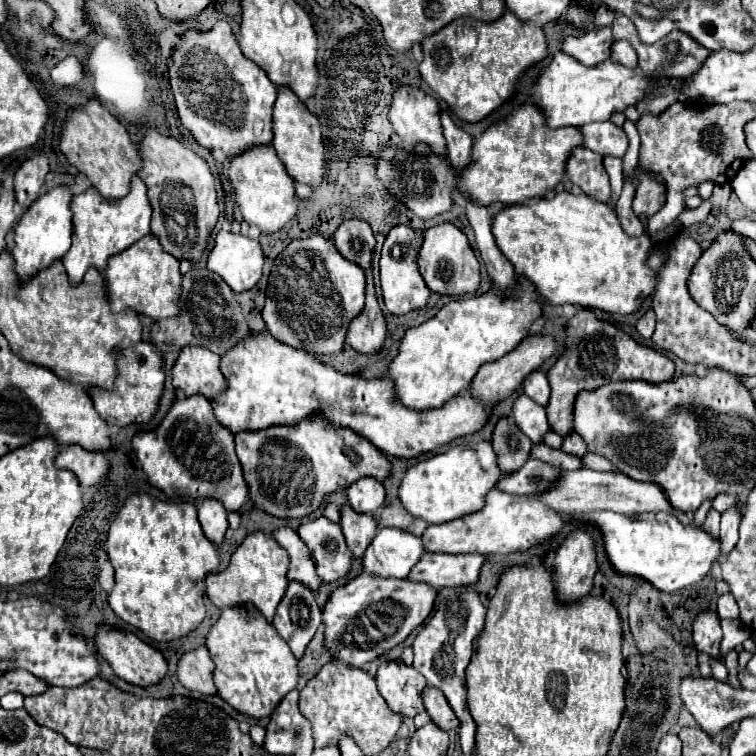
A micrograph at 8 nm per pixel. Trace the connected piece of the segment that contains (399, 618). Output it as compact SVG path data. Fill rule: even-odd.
M362 572L346 586L336 588L326 602L326 646L336 656L336 660L362 668L404 642L410 632L416 630L430 616L436 596L438 590L422 582L376 578Z

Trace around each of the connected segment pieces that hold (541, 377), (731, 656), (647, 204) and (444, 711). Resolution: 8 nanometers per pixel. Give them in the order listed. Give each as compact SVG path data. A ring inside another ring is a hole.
M536 370L532 374L526 376L524 380L524 394L528 398L532 398L536 404L544 406L548 404L548 394L550 394L550 386L548 386L548 380L546 380L546 374Z
M733 649L724 658L724 663L728 669L728 683L734 688L740 688L740 682L738 680L738 653Z
M638 166L638 190L634 196L634 212L636 216L652 216L666 202L666 189L652 172L644 172Z
M426 688L424 694L422 694L422 702L424 702L426 712L430 714L430 720L436 726L440 726L440 730L450 732L450 730L456 730L458 728L460 722L458 722L456 714L452 712L450 704L444 700L444 694L440 690Z

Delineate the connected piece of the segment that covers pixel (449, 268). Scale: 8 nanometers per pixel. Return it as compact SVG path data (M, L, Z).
M438 224L426 230L418 254L418 266L424 282L436 294L454 294L454 296L474 294L480 284L480 264L474 256L474 250L470 248L466 234L458 230L454 224Z

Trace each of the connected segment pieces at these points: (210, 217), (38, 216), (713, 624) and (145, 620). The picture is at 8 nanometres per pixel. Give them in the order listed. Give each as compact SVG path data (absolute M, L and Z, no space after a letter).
M148 130L140 142L140 156L144 162L140 178L148 188L152 206L152 234L176 260L190 260L192 264L200 262L220 214L214 178L206 160L196 156L182 142L162 136L156 130Z
M66 186L52 188L28 208L28 212L20 218L18 226L14 228L14 248L10 252L22 284L26 284L28 278L48 268L54 260L60 260L68 252L70 234L72 234L70 200L72 200L72 192Z
M704 610L694 620L694 646L698 654L708 654L710 658L720 658L720 642L722 642L722 628L720 618Z
M140 494L130 496L108 530L108 556L116 570L116 582L112 592L108 594L108 602L110 608L116 612L116 616L120 616L126 624L132 624L134 628L142 630L148 638L158 642L178 640L188 636L192 630L196 630L206 616L202 600L206 590L204 578L208 576L208 572L216 572L220 566L218 552L216 546L212 546L212 542L220 544L224 540L224 534L228 530L226 516L228 514L224 506L220 506L220 502L212 498L202 500L198 504L198 514L196 514L194 504L190 502L152 504L146 496Z

